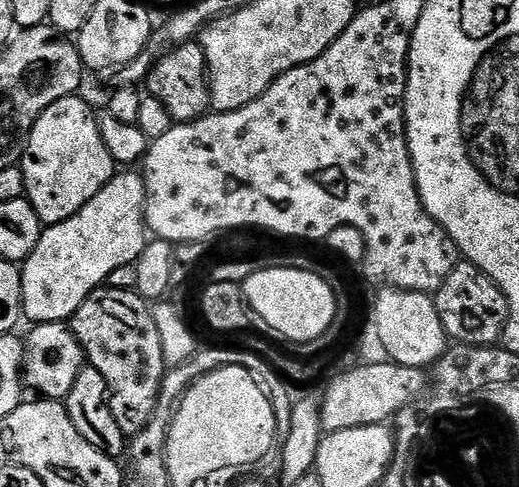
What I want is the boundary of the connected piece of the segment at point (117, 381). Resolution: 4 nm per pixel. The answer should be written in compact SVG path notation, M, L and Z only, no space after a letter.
M98 288L89 294L87 300L83 300L81 307L73 313L71 329L85 352L88 365L94 366L109 386L109 412L115 424L119 424L126 436L138 434L149 422L157 396L161 392L161 381L167 373L163 344L159 340L159 330L146 299L133 290Z

